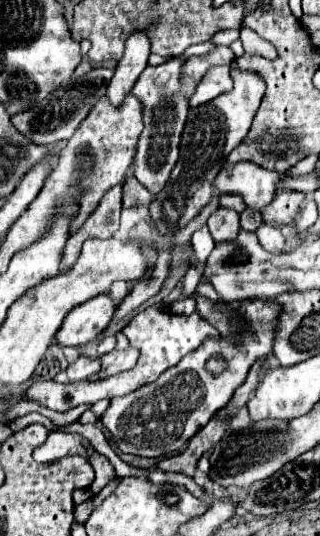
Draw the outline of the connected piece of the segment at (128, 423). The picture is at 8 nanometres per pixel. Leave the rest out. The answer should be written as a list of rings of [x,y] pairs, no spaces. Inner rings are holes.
[[[261,298],[245,300],[239,312],[245,316],[249,328],[239,330],[233,342],[229,342],[229,338],[209,338],[201,350],[185,356],[175,368],[163,372],[155,382],[141,386],[133,394],[111,398],[109,408],[101,416],[101,422],[111,432],[111,440],[117,450],[141,458],[159,458],[181,452],[189,438],[229,404],[233,392],[245,382],[253,362],[271,354],[273,328],[277,324],[279,310],[281,306]],[[215,356],[223,358],[227,364],[221,374],[213,374],[205,368],[205,364]]]

